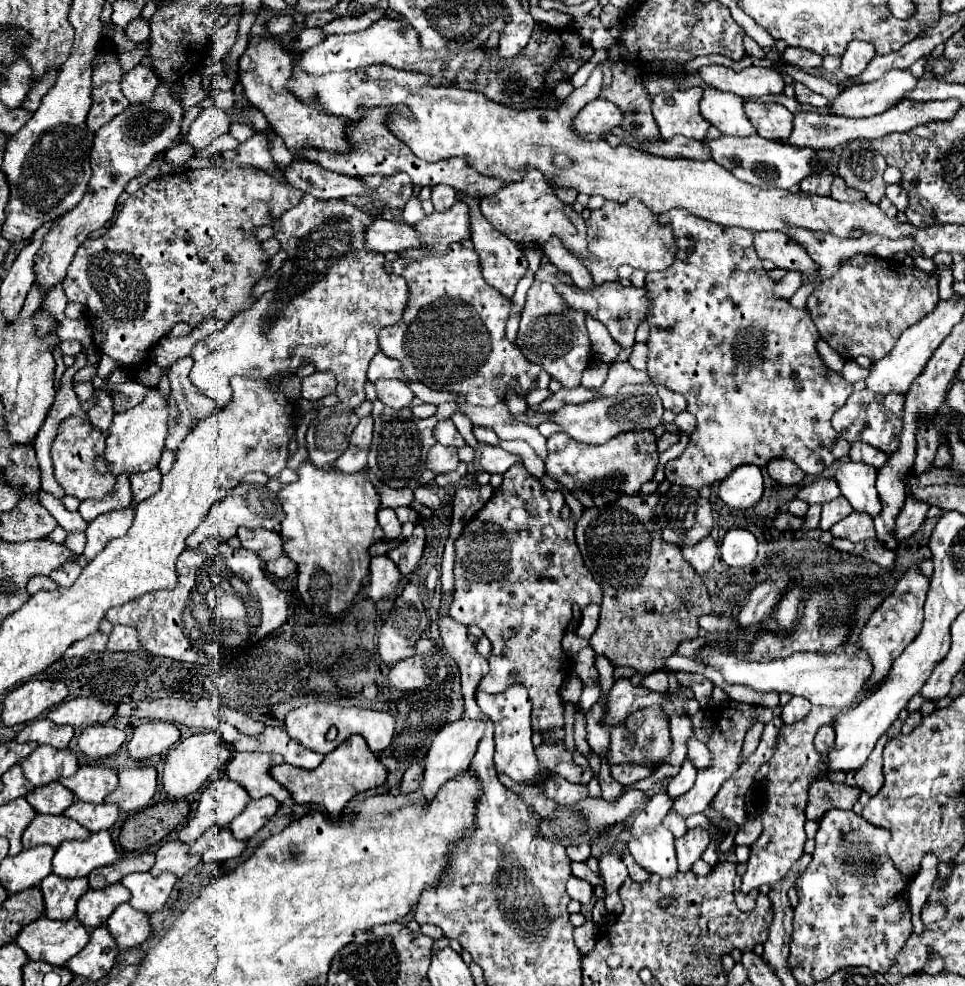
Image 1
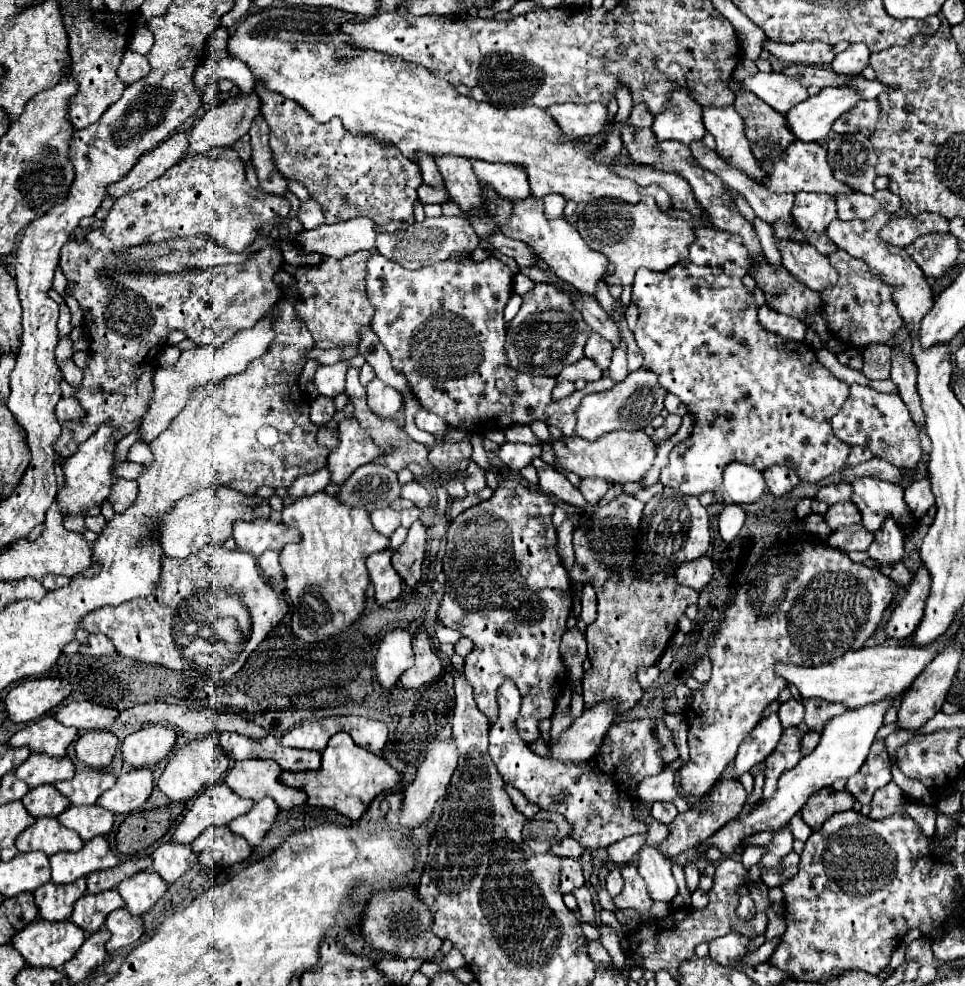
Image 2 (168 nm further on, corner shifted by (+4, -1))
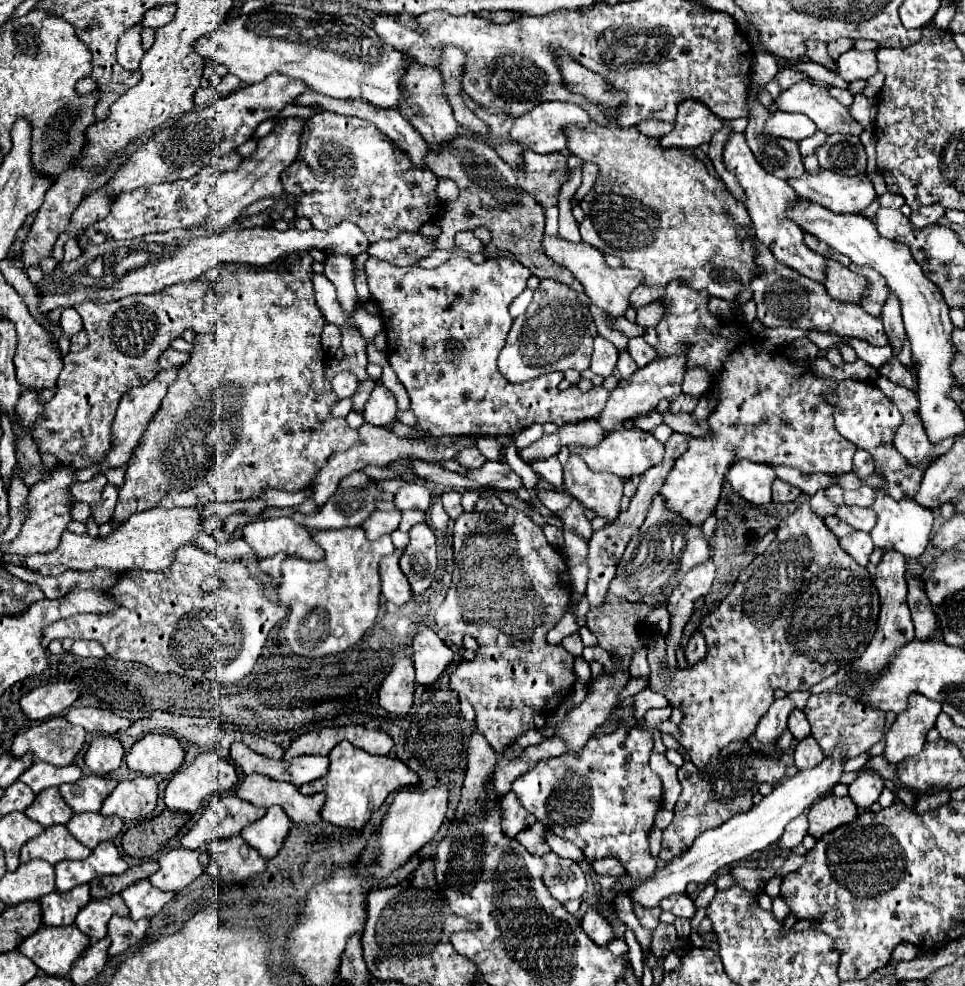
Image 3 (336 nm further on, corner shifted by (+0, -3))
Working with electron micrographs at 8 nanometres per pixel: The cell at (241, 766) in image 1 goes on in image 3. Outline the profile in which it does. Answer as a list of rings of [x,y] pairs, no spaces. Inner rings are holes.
[[[263,774],[243,776],[235,794],[245,802],[251,802],[263,808],[279,804],[293,822],[307,822],[307,824],[313,824],[319,820],[319,810],[325,804],[323,794],[303,796],[297,790],[297,786],[281,780],[273,780]]]

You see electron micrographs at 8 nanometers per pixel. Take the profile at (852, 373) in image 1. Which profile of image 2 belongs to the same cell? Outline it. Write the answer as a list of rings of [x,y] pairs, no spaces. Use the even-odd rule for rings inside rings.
[[[867,346],[863,350],[863,374],[869,380],[887,380],[891,368],[891,348],[889,346]]]

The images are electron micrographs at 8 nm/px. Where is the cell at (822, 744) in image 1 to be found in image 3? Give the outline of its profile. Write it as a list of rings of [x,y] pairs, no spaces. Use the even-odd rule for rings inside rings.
[[[813,736],[799,740],[795,746],[795,764],[797,768],[811,768],[815,764],[819,764],[819,760],[823,760],[823,750],[817,744],[817,740]]]

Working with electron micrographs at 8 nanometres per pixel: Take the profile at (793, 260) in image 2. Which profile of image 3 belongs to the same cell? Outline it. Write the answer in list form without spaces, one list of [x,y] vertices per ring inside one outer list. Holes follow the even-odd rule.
[[[827,260],[823,286],[827,288],[833,300],[843,300],[843,302],[853,302],[853,304],[857,304],[865,292],[863,276],[851,272],[847,266],[835,260]]]

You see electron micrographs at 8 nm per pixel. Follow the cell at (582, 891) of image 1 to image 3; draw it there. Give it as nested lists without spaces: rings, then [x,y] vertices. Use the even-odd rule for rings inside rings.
[[[589,908],[581,920],[581,928],[587,932],[587,936],[591,936],[591,940],[595,940],[595,944],[599,946],[605,946],[607,942],[611,942],[615,936],[613,936],[613,928],[611,924],[595,910],[595,908]]]

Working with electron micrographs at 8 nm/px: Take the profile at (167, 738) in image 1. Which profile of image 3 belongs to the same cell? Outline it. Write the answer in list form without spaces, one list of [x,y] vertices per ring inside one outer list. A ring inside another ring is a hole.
[[[145,734],[127,752],[125,762],[139,774],[155,776],[175,772],[183,758],[185,750],[173,734]]]

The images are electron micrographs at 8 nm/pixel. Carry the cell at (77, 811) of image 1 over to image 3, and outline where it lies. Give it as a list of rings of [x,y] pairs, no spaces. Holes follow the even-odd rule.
[[[81,812],[71,816],[67,828],[81,844],[93,850],[99,842],[115,838],[123,830],[123,820],[119,816],[101,816],[99,812]]]

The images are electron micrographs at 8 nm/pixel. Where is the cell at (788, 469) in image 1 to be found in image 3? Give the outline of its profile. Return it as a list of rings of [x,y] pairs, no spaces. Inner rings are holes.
[[[775,478],[775,482],[773,482],[773,500],[775,500],[775,502],[791,502],[791,500],[795,500],[799,494],[801,494],[799,488],[795,488],[795,486],[789,484],[789,482],[783,482],[783,480]]]

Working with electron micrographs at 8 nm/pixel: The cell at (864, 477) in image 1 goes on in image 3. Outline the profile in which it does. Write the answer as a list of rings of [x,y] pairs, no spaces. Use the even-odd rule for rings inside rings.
[[[877,490],[877,496],[875,496],[875,502],[871,508],[877,514],[877,524],[871,530],[871,538],[873,538],[875,546],[887,548],[887,544],[891,544],[905,558],[919,558],[923,554],[923,550],[927,548],[929,536],[931,536],[931,528],[933,528],[933,512],[931,510],[915,504],[915,500],[909,500],[909,498],[895,500],[889,494],[885,494],[883,490]]]

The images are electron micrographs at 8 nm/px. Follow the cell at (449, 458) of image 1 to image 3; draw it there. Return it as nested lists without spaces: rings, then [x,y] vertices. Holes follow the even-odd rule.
[[[469,444],[469,446],[465,446],[465,448],[461,448],[461,450],[457,452],[455,460],[457,460],[461,466],[465,466],[465,468],[479,468],[479,466],[485,462],[485,456],[477,450],[475,444]]]

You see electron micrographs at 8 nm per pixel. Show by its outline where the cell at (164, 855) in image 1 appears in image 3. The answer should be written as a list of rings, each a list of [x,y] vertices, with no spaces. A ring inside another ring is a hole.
[[[173,848],[159,858],[159,870],[149,880],[159,890],[179,892],[193,882],[209,864],[209,854],[187,848]]]

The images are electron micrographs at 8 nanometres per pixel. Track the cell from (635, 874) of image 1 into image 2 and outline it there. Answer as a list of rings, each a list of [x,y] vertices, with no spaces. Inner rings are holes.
[[[635,864],[623,866],[621,874],[623,874],[623,880],[625,880],[625,886],[623,886],[623,892],[619,894],[619,898],[613,900],[615,906],[617,908],[627,908],[627,910],[639,910],[640,920],[642,922],[648,921],[649,908],[651,908],[653,900],[647,896],[645,882],[639,876]]]

